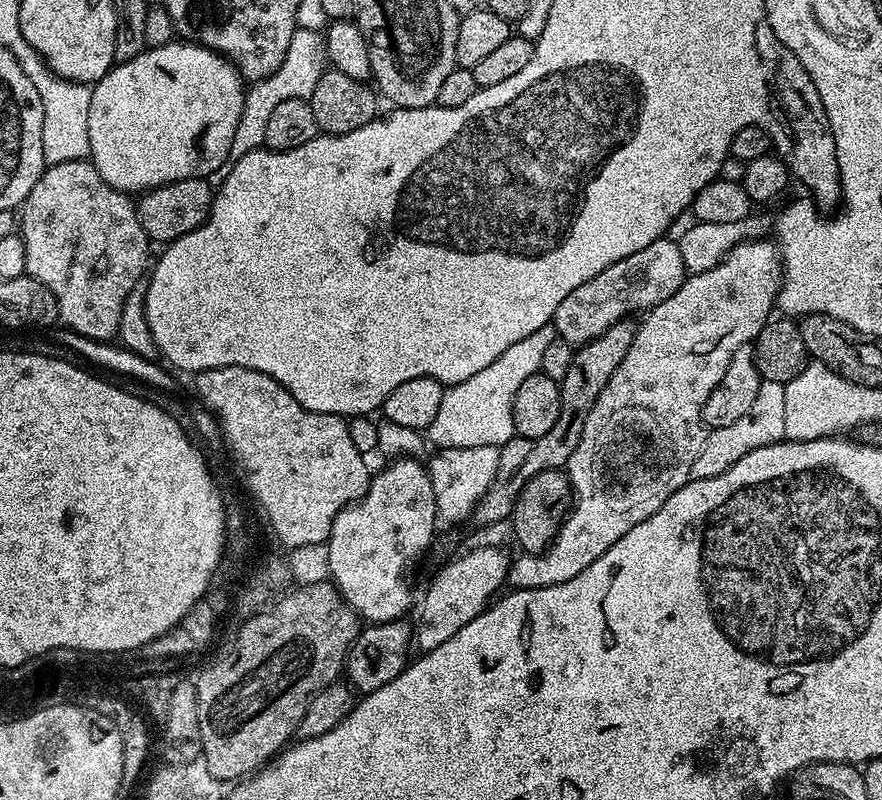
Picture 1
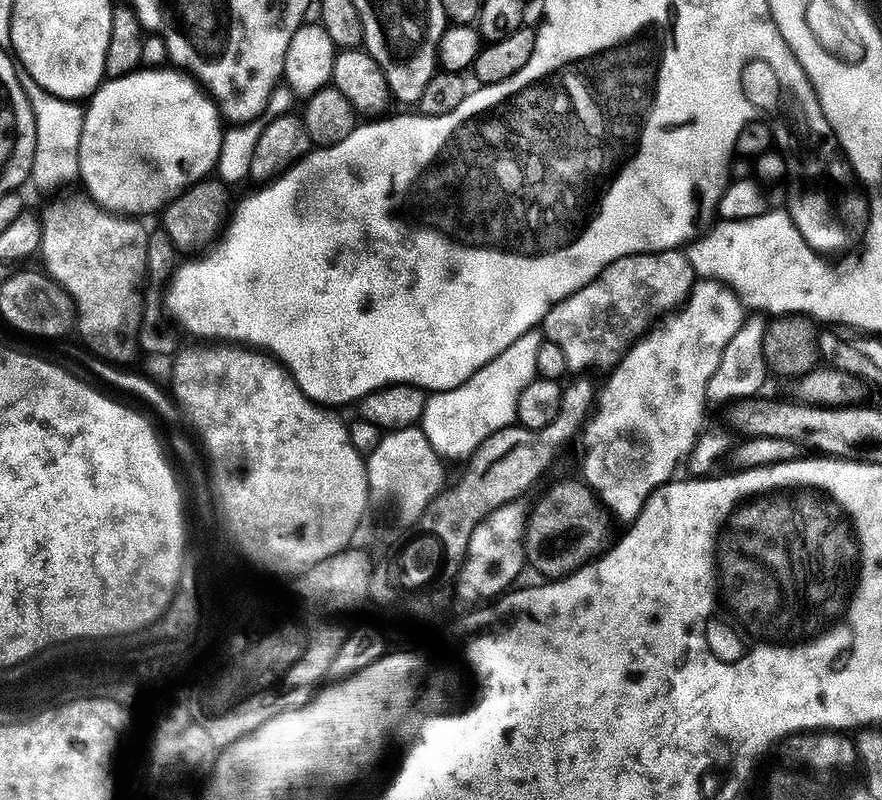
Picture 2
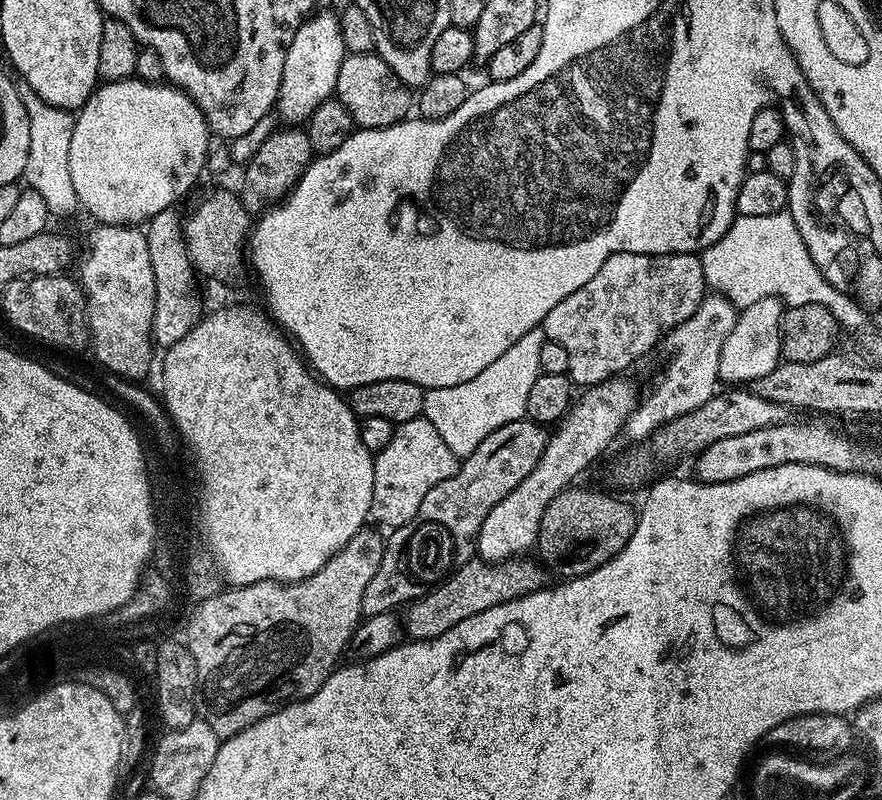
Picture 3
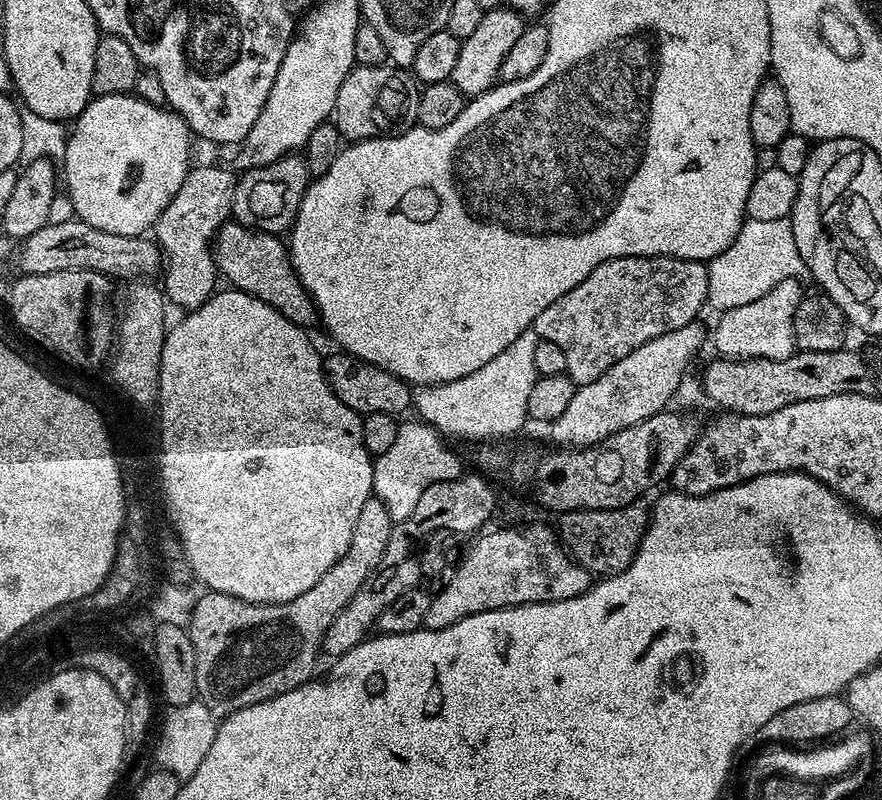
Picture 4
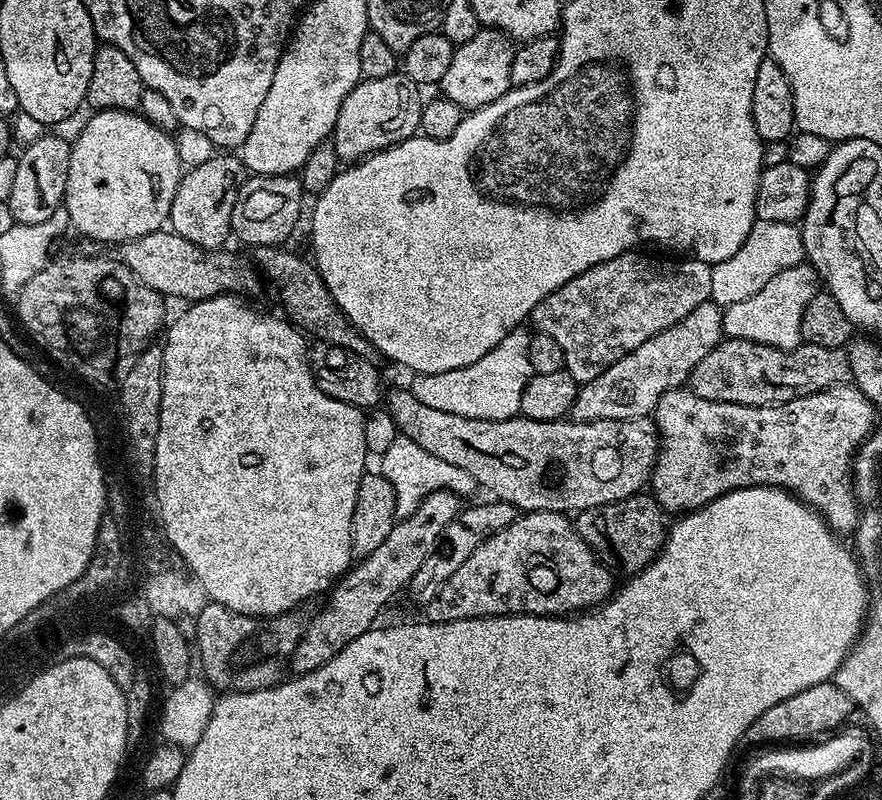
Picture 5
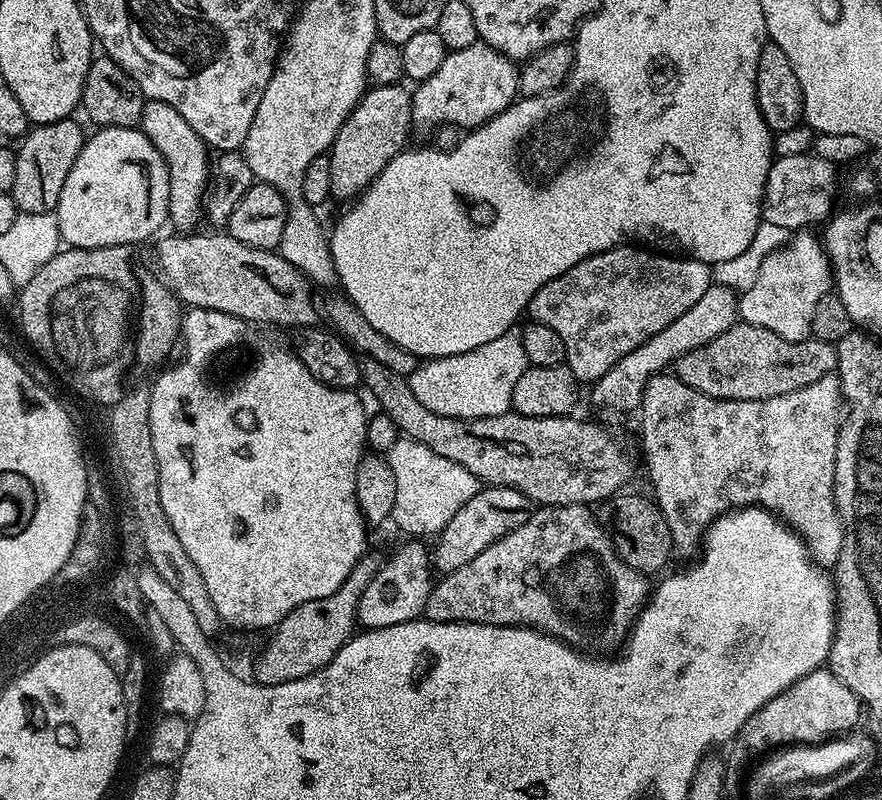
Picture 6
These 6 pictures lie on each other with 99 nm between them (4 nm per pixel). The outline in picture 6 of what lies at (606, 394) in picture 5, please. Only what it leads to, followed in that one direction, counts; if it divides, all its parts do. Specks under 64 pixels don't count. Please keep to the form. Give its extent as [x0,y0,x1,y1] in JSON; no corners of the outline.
[591,282,737,412]

